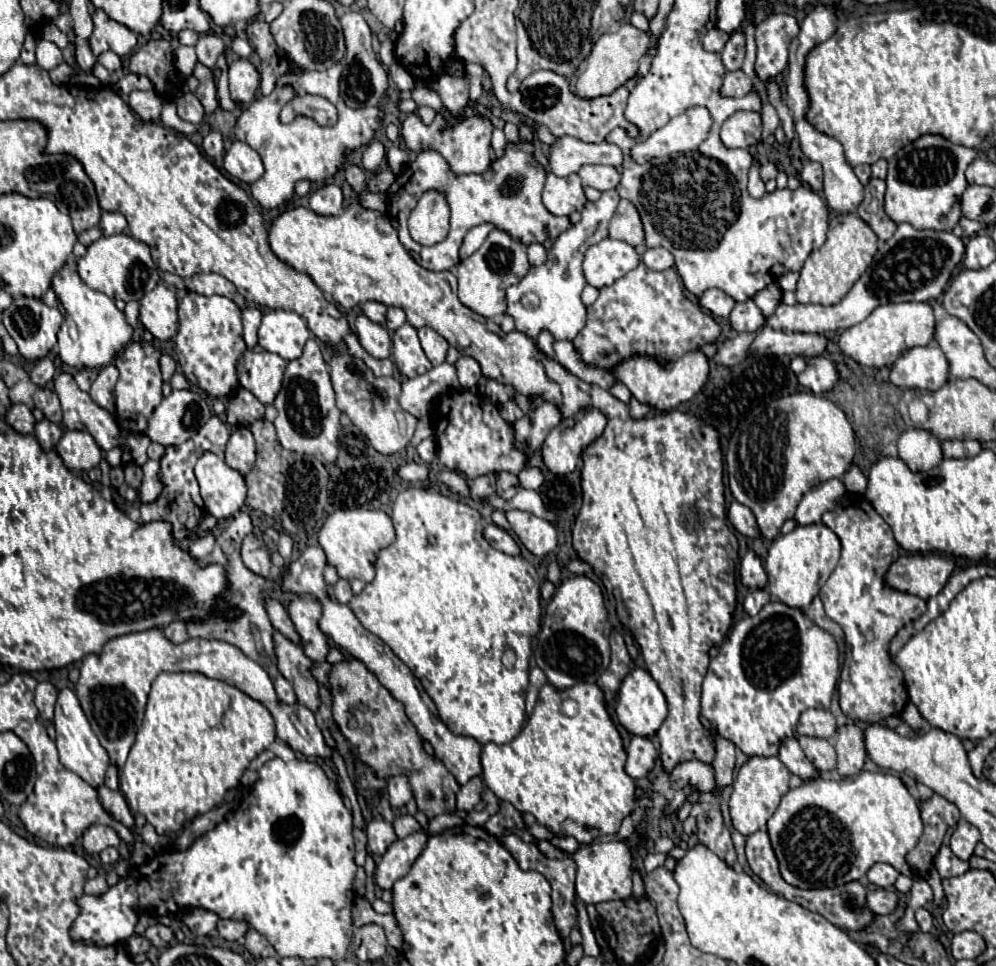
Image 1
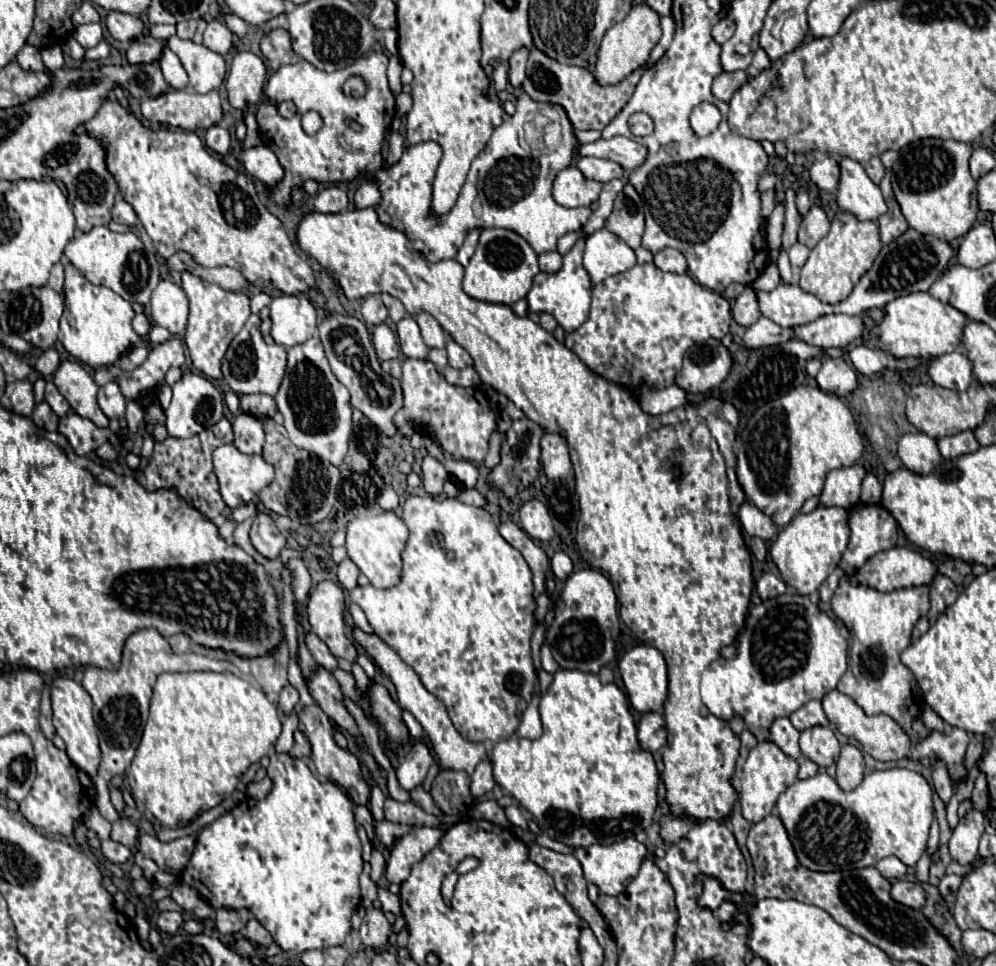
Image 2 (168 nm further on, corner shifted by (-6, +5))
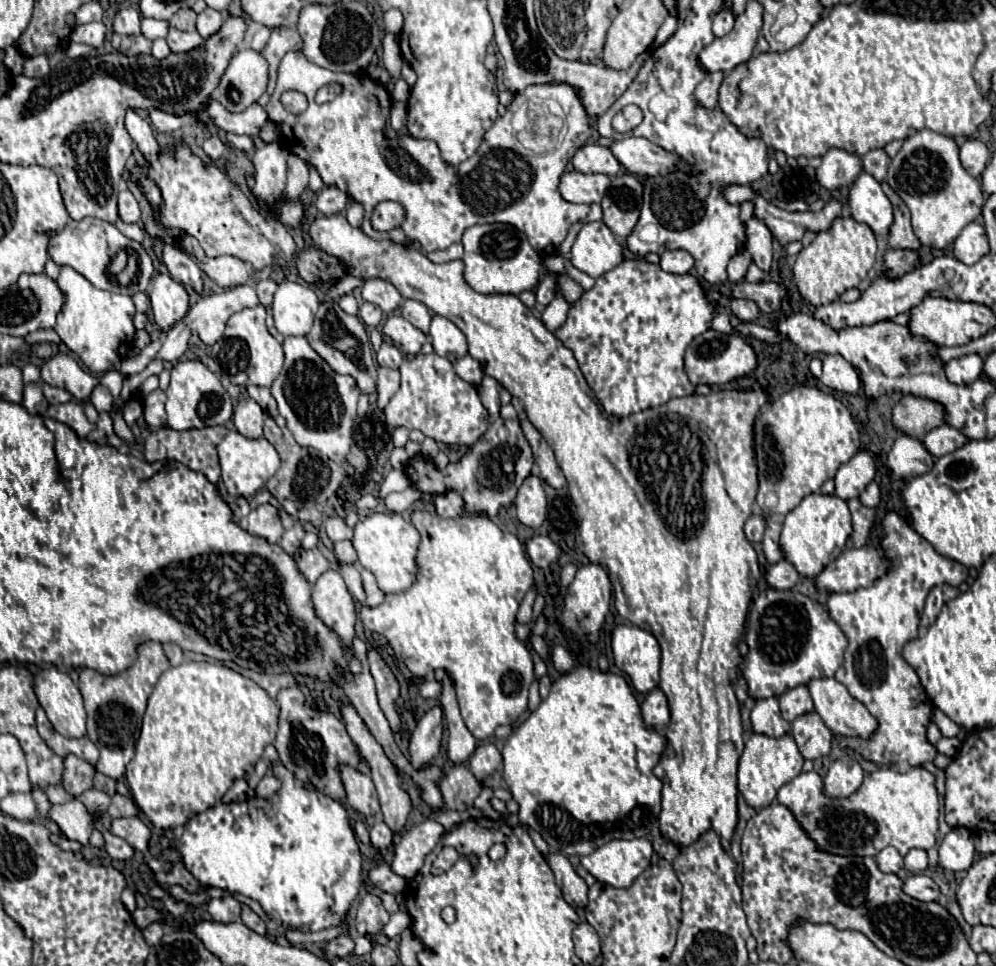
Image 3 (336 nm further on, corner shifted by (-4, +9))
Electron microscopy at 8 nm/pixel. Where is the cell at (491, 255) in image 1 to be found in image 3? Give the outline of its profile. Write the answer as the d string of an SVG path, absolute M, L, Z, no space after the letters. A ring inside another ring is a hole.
M507 223L473 225L463 233L465 281L479 293L511 293L535 289L541 275L541 257L529 245L523 231Z

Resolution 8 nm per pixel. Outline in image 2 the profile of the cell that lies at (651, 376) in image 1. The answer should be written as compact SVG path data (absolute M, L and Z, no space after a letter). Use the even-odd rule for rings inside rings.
M709 339L693 345L683 359L683 369L675 377L675 385L687 393L705 393L717 387L731 371L731 353L721 341Z

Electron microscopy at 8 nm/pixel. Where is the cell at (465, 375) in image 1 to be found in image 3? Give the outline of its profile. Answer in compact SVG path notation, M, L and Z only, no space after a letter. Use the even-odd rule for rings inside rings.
M433 315L429 335L431 335L431 345L437 355L447 357L453 363L459 357L467 355L467 339L465 339L463 331L447 317Z

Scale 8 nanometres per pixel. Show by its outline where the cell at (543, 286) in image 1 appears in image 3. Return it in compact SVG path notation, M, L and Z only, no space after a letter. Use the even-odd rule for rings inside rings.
M561 275L559 281L557 281L557 293L561 293L569 303L575 303L581 297L583 287L579 283L575 283L571 277Z

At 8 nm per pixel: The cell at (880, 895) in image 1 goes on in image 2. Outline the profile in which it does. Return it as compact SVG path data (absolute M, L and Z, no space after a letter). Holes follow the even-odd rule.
M895 881L891 885L891 897L911 909L921 909L925 905L925 891L921 889L921 883L915 881Z

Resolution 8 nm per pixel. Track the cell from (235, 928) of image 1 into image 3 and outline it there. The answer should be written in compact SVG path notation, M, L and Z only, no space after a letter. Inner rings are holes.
M221 897L221 899L209 899L207 901L209 915L219 923L233 923L241 921L241 903L233 897Z

